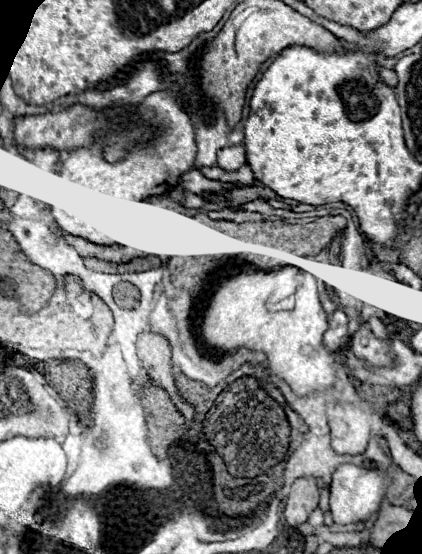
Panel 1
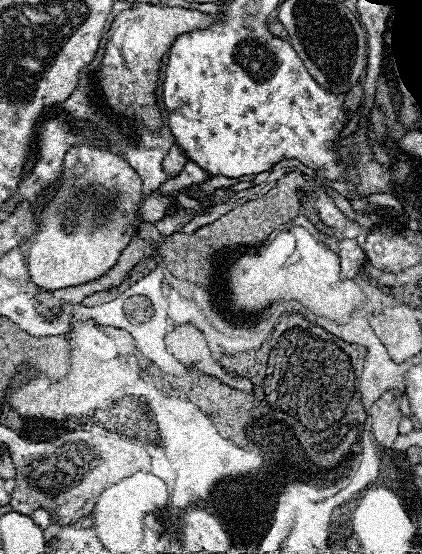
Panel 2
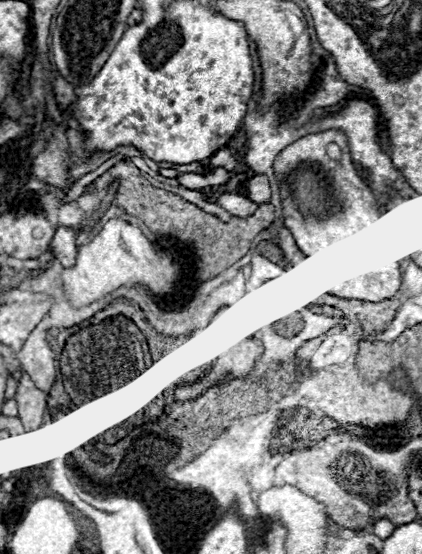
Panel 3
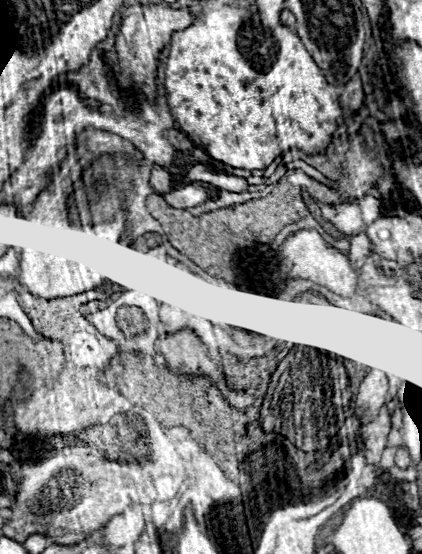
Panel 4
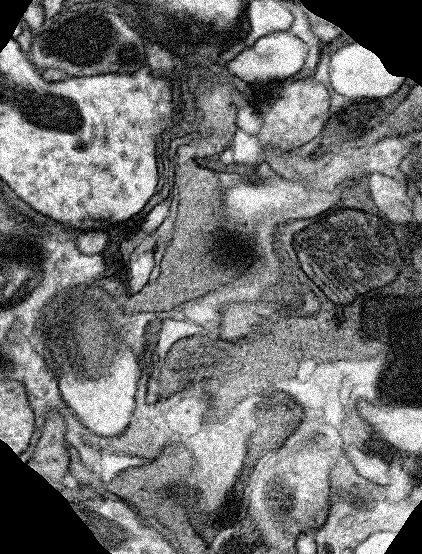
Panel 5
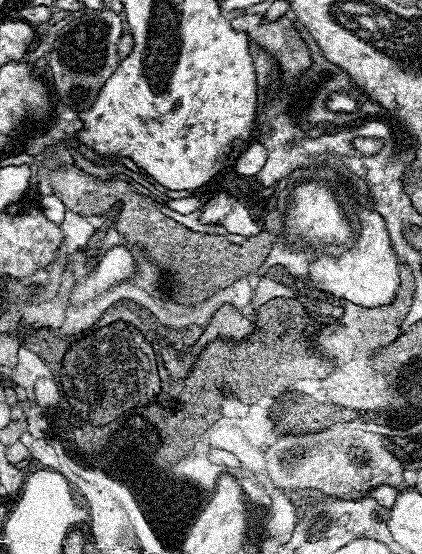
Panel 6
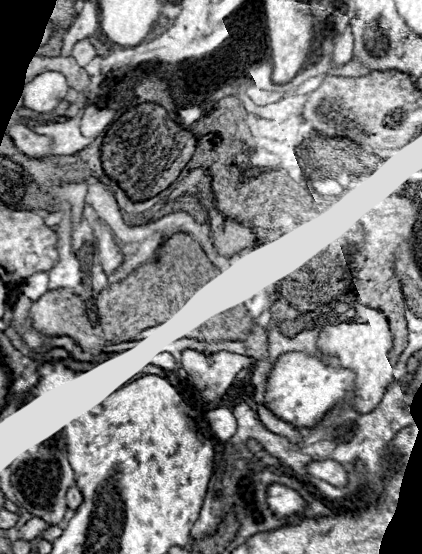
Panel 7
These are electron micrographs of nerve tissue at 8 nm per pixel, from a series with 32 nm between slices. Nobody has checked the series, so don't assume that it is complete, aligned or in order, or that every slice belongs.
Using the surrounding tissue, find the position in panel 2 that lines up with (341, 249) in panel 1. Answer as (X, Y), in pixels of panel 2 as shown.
(312, 203)

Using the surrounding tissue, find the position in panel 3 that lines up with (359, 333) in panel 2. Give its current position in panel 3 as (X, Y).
(56, 319)

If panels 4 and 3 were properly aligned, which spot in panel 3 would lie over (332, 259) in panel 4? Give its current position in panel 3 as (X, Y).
(93, 257)

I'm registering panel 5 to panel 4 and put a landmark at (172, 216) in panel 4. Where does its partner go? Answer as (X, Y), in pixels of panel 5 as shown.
(146, 297)

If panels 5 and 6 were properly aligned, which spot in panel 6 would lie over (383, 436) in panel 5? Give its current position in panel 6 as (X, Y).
(242, 519)

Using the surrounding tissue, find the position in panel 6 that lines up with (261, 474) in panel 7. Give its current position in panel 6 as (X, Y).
(310, 118)

